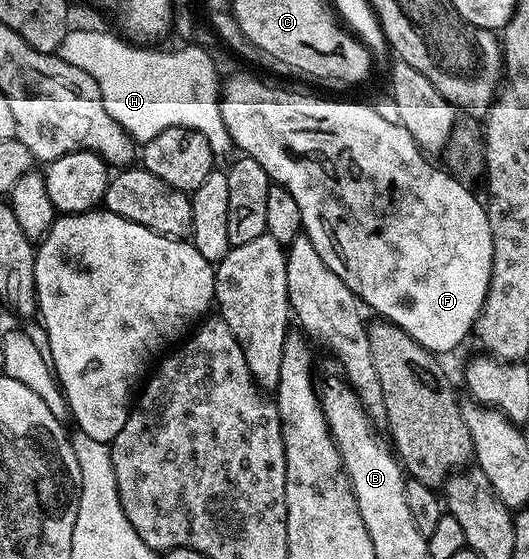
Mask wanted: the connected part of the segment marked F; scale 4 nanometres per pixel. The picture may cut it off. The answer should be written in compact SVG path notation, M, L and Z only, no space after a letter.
M231 76L226 77L221 88L221 118L231 135L234 147L244 156L251 156L265 170L265 174L274 183L285 186L289 194L297 201L297 206L301 210L301 222L303 232L311 241L313 246L317 246L317 254L325 258L325 266L353 290L360 302L368 309L371 308L376 313L376 317L385 319L390 324L401 326L409 338L413 338L425 350L436 354L451 352L463 339L472 335L475 319L483 311L485 294L489 290L489 278L491 277L491 267L493 266L493 234L489 234L489 218L484 201L479 200L466 188L464 181L458 175L444 170L442 167L434 168L426 160L424 149L419 147L419 143L411 137L409 130L405 130L402 124L385 122L381 114L370 103L350 104L347 100L322 100L319 96L302 96L299 92L286 92L283 88L274 88L271 84L266 84L263 80L258 80L255 76Z

